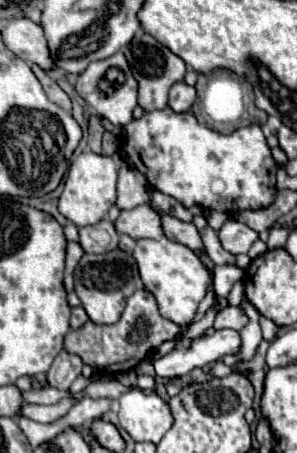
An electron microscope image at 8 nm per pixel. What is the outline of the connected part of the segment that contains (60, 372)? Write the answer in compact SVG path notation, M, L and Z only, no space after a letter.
M66 349L54 359L50 371L48 371L48 383L56 389L70 389L72 381L82 373L82 359L76 353L68 353Z

